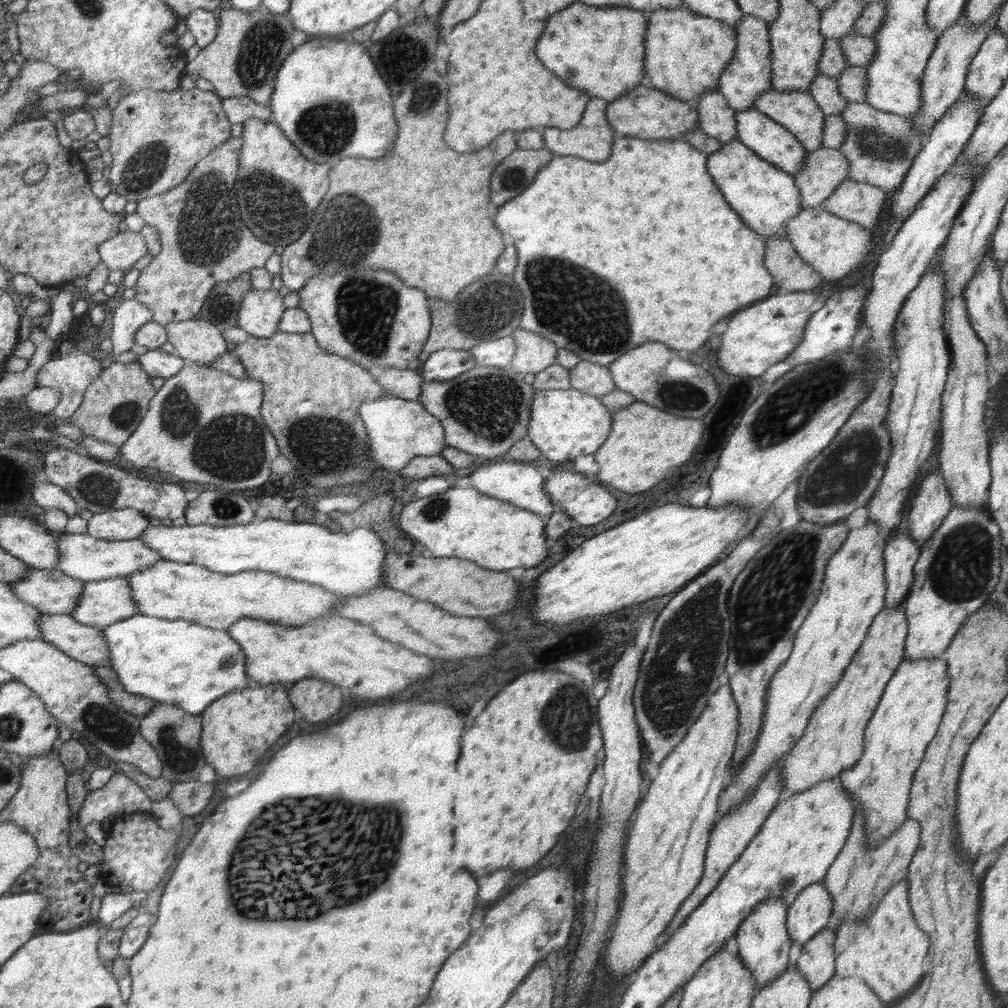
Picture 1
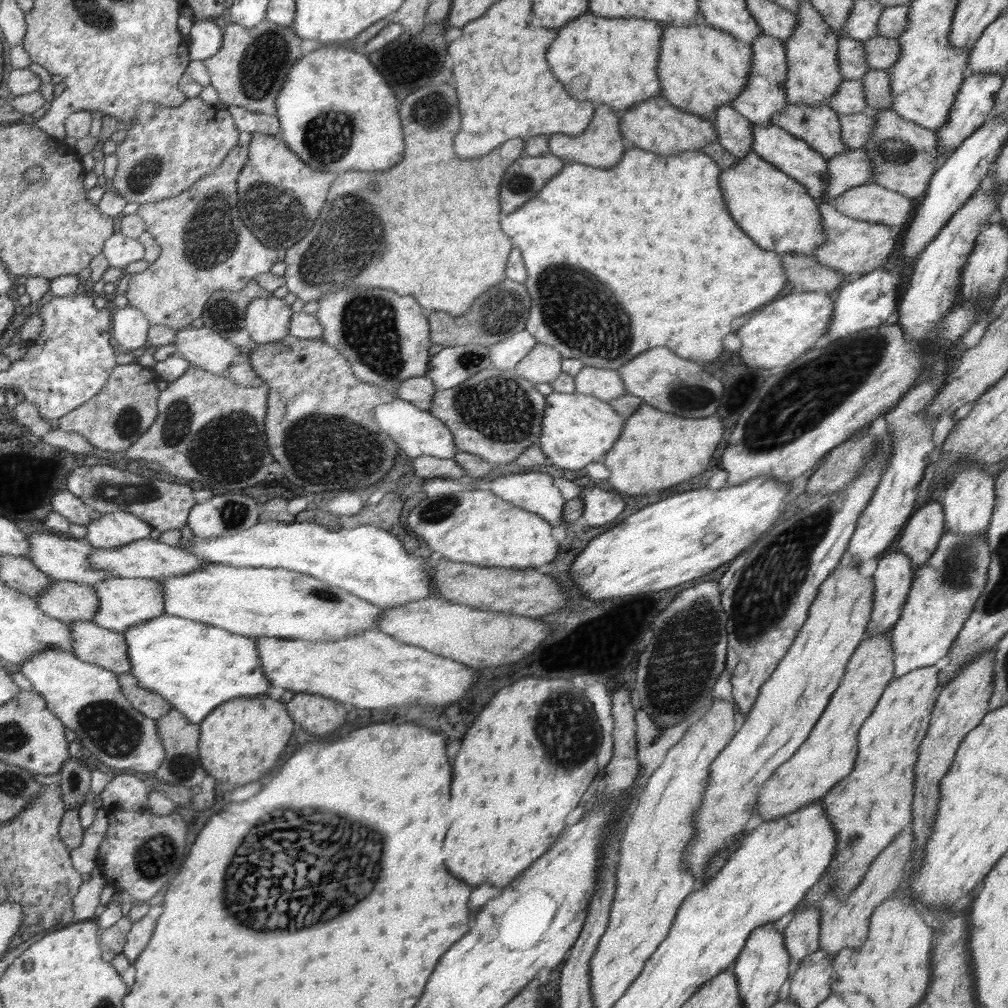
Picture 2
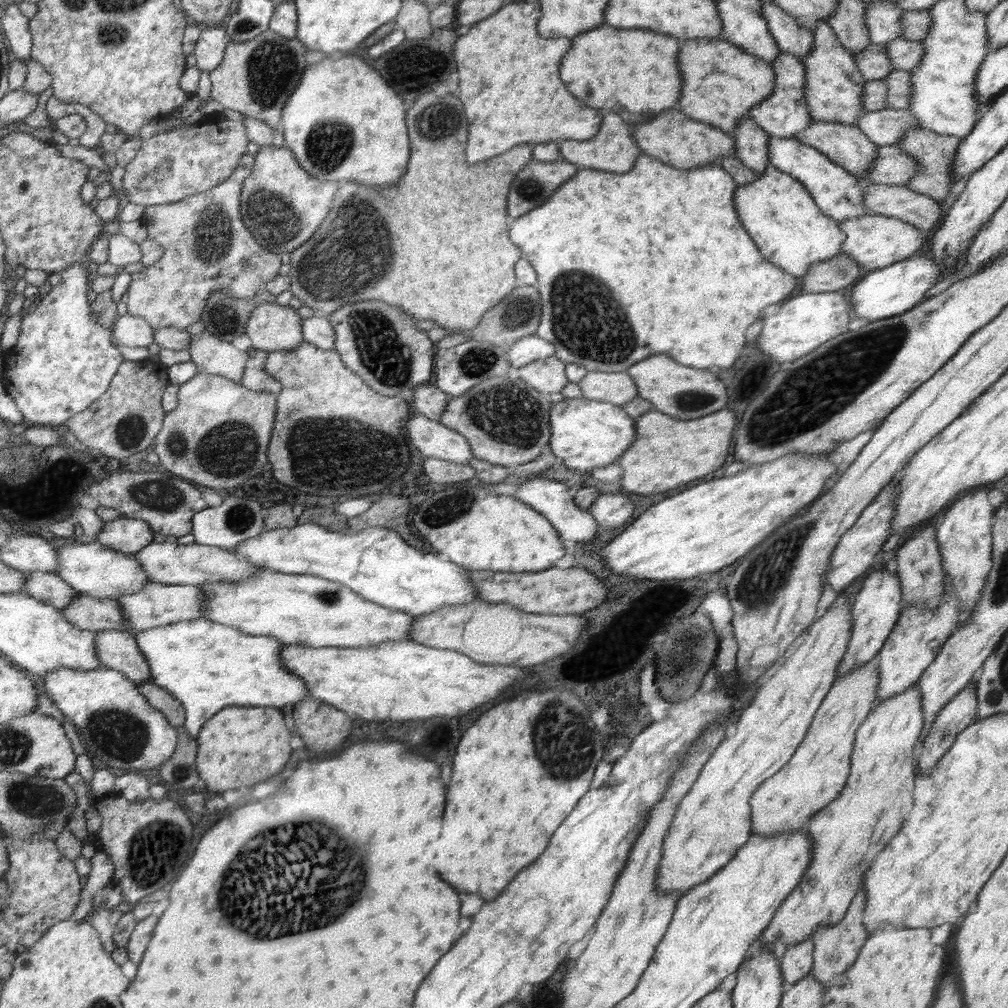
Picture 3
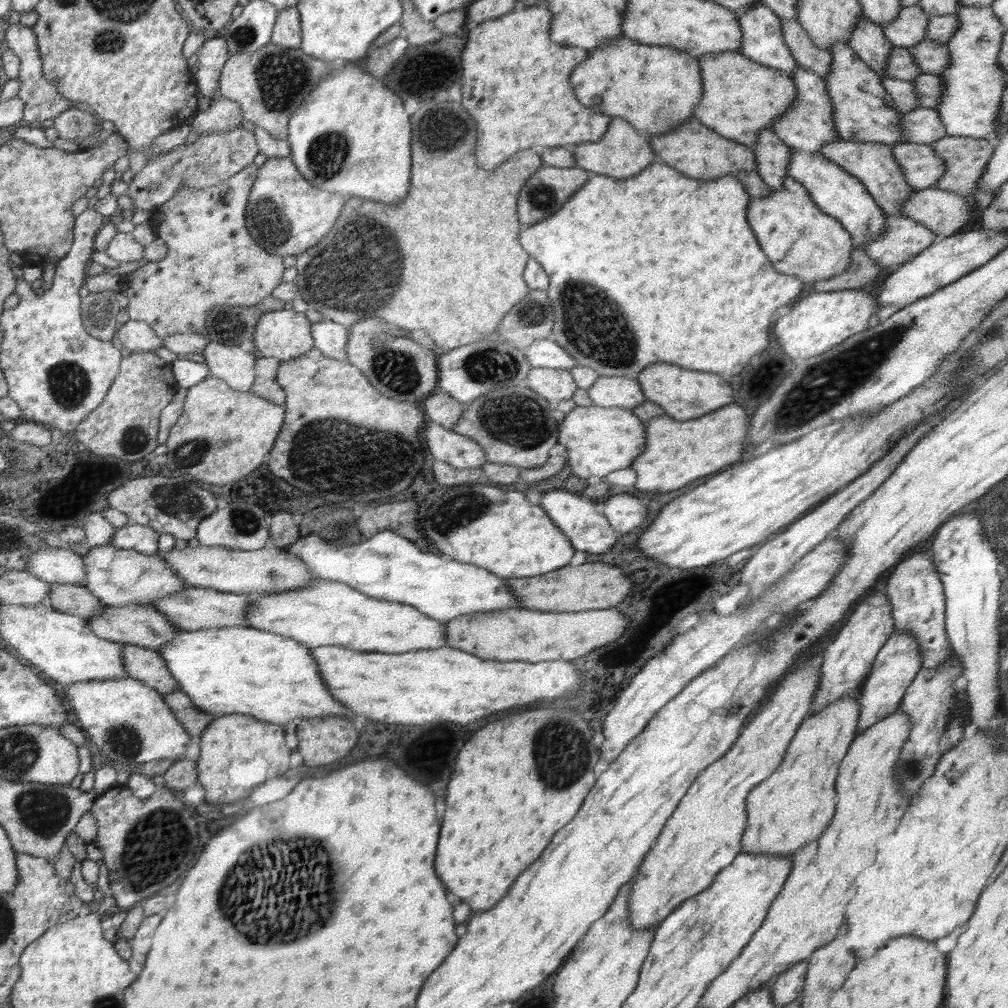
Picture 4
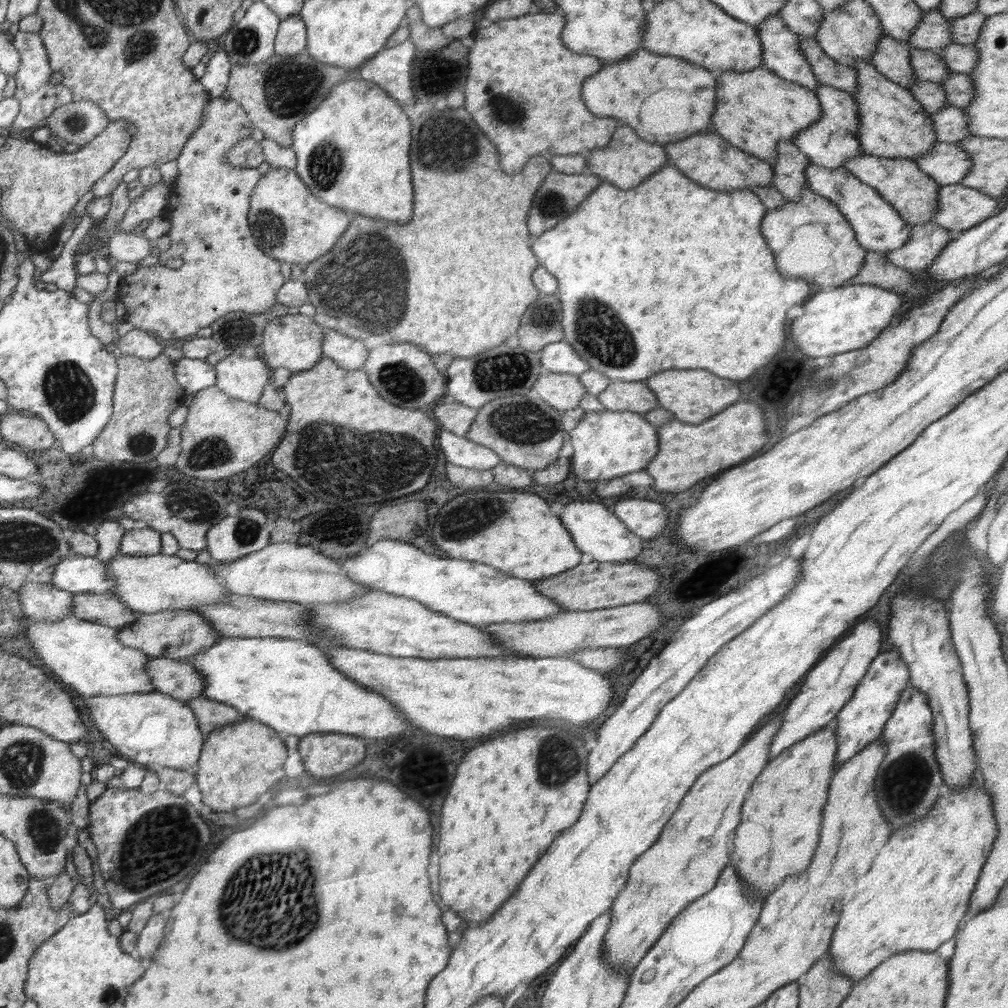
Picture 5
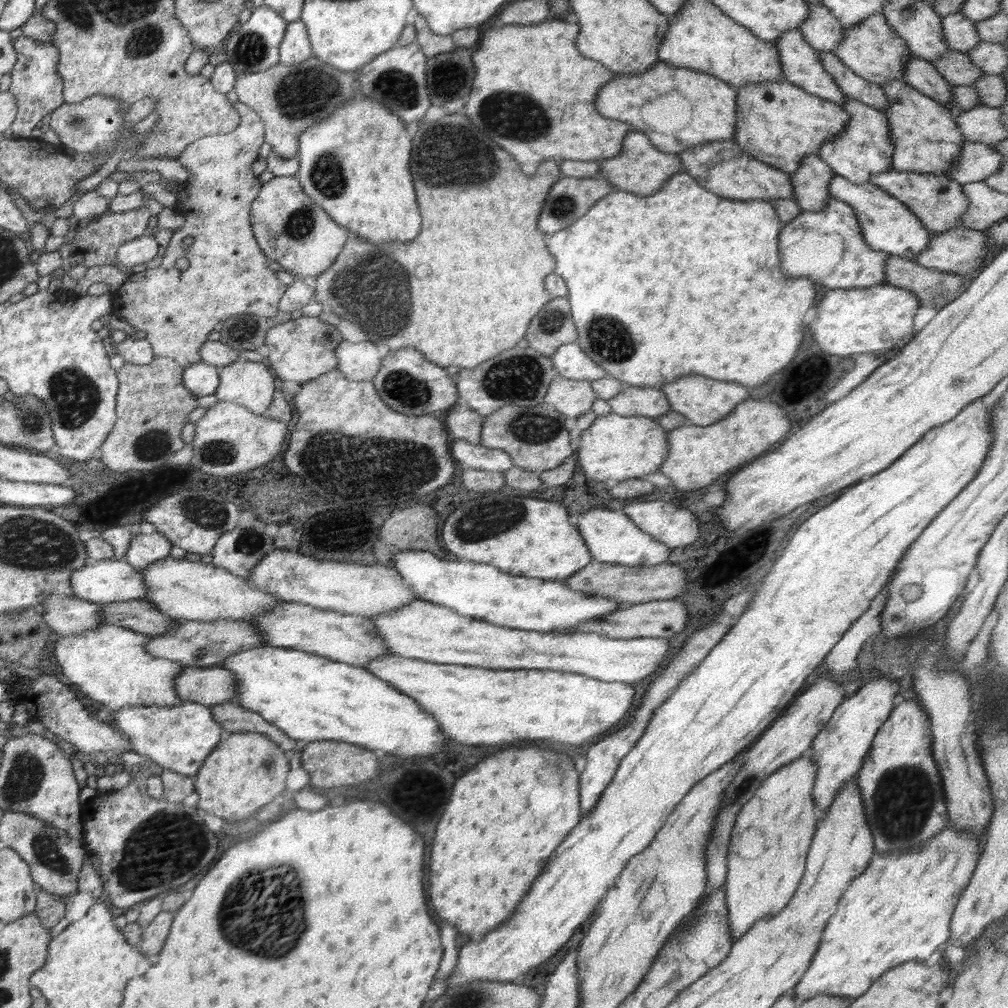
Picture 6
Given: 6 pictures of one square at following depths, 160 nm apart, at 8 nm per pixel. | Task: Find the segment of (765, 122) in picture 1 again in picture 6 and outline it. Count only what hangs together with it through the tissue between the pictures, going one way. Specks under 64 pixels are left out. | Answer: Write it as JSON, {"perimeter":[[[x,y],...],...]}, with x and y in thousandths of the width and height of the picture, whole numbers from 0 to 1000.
{"perimeter":[[[827,174],[821,184],[821,190],[828,197],[841,201],[851,217],[856,237],[865,248],[874,248],[883,253],[905,257],[911,251],[920,247],[925,236],[925,230],[917,226],[916,220],[904,211],[904,208],[890,196],[881,192],[873,186],[863,181],[845,183],[833,174]]]}

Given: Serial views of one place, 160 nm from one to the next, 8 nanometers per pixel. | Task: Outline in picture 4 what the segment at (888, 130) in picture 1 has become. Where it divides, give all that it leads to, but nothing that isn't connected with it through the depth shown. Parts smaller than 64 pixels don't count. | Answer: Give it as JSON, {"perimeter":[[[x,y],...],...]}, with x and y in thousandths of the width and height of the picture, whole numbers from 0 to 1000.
{"perimeter":[[[937,135],[933,140],[923,143],[927,151],[937,160],[938,170],[936,174],[926,183],[935,188],[947,190],[952,194],[966,192],[971,179],[974,178],[976,168],[983,159],[987,148],[987,140],[965,136]]]}

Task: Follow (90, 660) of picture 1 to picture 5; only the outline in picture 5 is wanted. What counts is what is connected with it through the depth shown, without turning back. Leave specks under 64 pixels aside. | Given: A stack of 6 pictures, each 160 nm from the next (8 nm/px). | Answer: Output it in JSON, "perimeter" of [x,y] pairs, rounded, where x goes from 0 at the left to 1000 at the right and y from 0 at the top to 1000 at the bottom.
{"perimeter":[[[150,652],[146,661],[154,685],[171,689],[180,695],[192,694],[201,690],[201,671],[187,655]]]}

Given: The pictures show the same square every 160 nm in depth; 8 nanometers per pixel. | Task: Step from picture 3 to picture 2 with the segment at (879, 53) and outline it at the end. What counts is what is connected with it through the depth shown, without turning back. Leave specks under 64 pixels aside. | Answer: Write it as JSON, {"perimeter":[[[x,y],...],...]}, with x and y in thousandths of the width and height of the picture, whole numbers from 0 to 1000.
{"perimeter":[[[842,37],[830,40],[831,68],[837,79],[851,79],[863,71],[857,60],[857,47],[854,40]]]}

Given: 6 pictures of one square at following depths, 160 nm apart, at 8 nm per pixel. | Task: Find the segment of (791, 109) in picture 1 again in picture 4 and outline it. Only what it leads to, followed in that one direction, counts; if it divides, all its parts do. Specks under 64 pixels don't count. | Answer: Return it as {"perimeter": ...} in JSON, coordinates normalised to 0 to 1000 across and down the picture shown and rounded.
{"perimeter":[[[831,137],[816,143],[813,149],[821,159],[834,165],[839,171],[848,175],[865,193],[867,200],[881,213],[893,213],[894,202],[904,193],[909,187],[899,183],[893,164],[886,157],[884,145],[877,142],[843,141]]]}

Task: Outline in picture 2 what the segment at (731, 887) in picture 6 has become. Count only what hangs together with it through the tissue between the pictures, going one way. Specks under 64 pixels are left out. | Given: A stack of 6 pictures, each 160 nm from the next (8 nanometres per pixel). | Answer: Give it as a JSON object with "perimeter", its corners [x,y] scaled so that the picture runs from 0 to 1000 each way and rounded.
{"perimeter":[[[883,628],[870,629],[866,632],[857,633],[851,640],[848,648],[843,652],[831,683],[826,687],[825,692],[819,699],[817,706],[813,709],[812,716],[807,720],[802,732],[762,772],[762,780],[757,780],[758,784],[754,784],[754,800],[751,800],[751,802],[752,810],[754,810],[757,815],[779,811],[781,808],[796,802],[798,799],[815,793],[821,784],[845,766],[852,743],[850,730],[853,721],[861,710],[865,708],[879,680],[886,674],[886,669],[887,655]]]}

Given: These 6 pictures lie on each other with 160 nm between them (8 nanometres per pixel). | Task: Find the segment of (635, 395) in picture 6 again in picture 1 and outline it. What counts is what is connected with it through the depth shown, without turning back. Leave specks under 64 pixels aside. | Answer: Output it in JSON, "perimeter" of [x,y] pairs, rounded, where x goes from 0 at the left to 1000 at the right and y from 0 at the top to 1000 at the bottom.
{"perimeter":[[[576,357],[564,366],[566,384],[592,394],[606,390],[610,385],[609,374],[602,363]]]}

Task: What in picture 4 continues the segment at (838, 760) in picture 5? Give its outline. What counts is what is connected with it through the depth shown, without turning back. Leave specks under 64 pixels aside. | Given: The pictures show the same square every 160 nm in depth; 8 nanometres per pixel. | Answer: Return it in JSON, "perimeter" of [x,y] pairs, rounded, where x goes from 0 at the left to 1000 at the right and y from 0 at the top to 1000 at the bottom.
{"perimeter":[[[888,626],[881,632],[853,682],[849,729],[892,703],[899,684],[916,661],[914,648],[911,636],[901,627]]]}

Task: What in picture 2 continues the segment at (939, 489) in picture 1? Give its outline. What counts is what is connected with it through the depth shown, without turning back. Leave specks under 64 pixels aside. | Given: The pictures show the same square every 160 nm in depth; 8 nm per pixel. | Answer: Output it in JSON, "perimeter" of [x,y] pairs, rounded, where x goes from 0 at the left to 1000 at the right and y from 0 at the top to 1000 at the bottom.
{"perimeter":[[[923,498],[904,512],[896,523],[890,546],[904,557],[906,565],[909,565],[929,548],[931,537],[938,527],[938,511],[931,498]]]}

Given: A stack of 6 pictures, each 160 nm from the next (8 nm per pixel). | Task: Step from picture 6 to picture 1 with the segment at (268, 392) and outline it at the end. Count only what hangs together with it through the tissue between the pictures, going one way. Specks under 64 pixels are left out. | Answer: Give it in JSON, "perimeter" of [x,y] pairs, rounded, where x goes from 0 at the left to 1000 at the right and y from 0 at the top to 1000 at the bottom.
{"perimeter":[[[192,315],[186,318],[169,318],[164,321],[166,337],[175,345],[179,355],[207,362],[224,351],[220,329],[209,319]]]}

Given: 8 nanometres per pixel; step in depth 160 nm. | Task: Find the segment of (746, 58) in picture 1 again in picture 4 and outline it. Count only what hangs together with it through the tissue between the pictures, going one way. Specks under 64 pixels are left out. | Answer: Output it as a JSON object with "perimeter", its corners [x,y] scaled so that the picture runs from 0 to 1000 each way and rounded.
{"perimeter":[[[792,66],[782,74],[790,86],[790,97],[787,102],[766,123],[765,129],[777,142],[788,149],[799,152],[813,152],[813,146],[823,140],[829,140],[833,134],[825,119],[826,107],[822,96],[818,79],[808,71],[802,71]]]}

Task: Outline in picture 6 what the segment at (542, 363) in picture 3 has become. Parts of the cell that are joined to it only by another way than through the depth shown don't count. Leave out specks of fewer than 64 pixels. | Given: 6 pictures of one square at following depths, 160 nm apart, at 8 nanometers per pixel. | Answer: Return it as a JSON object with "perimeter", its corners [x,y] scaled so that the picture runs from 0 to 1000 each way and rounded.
{"perimeter":[[[554,374],[547,379],[539,400],[547,401],[564,416],[573,416],[587,407],[591,397],[594,395],[585,378]]]}

